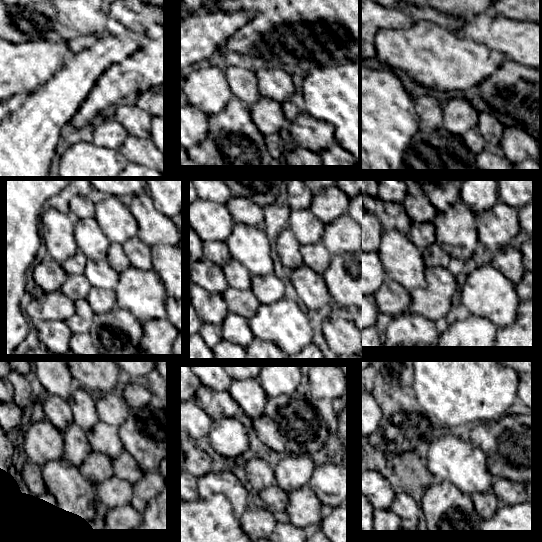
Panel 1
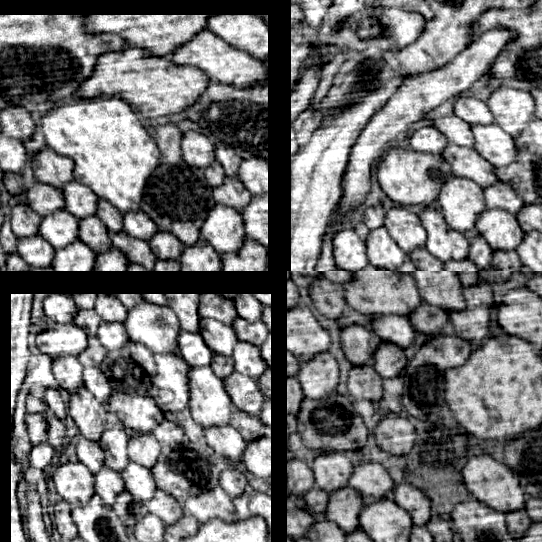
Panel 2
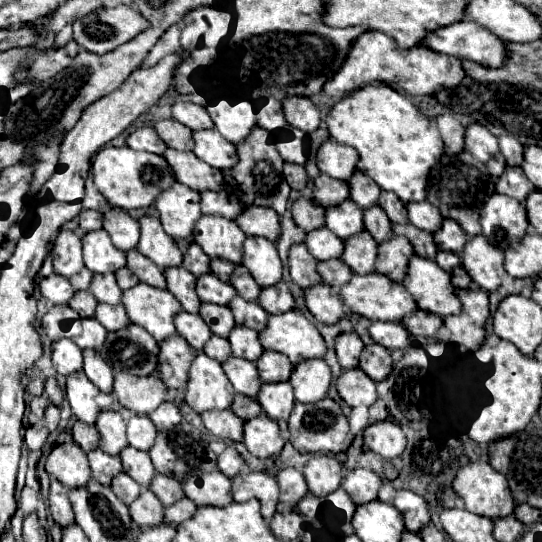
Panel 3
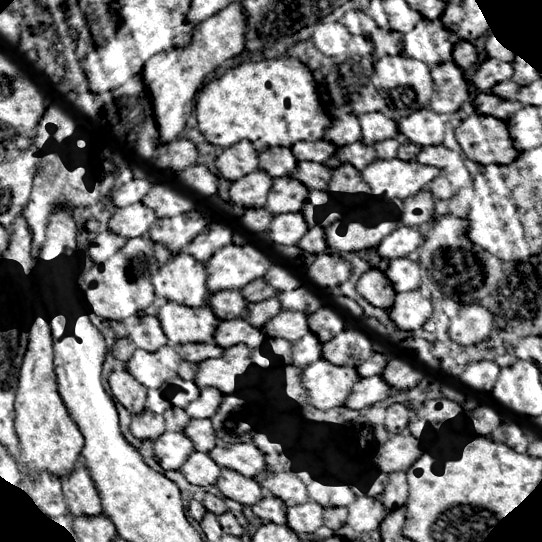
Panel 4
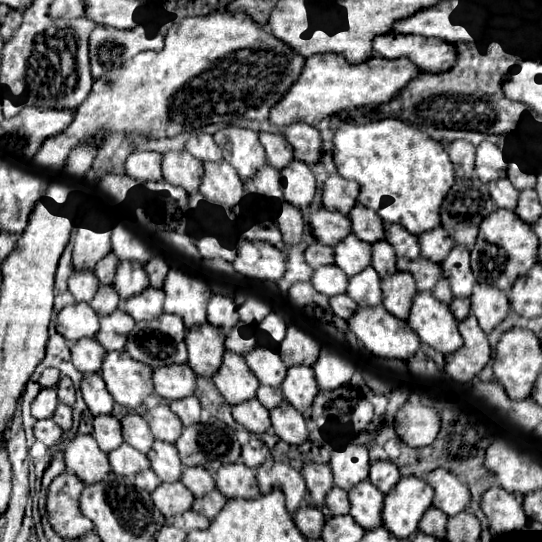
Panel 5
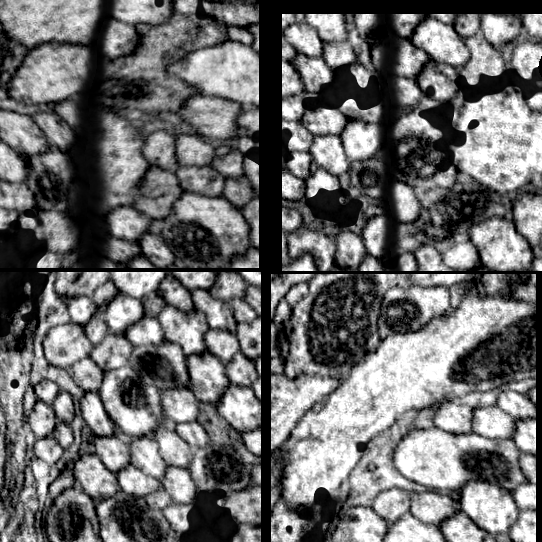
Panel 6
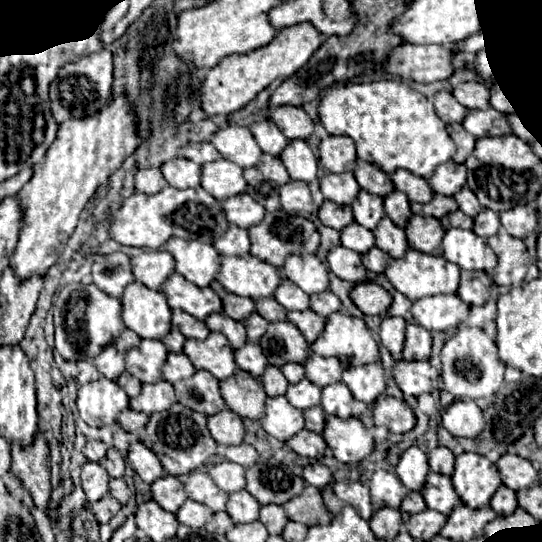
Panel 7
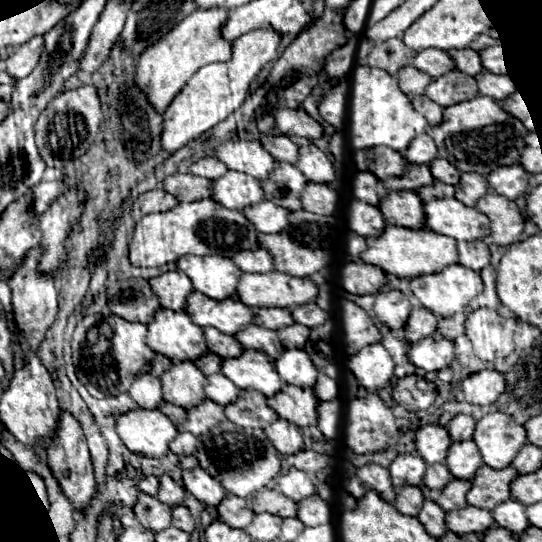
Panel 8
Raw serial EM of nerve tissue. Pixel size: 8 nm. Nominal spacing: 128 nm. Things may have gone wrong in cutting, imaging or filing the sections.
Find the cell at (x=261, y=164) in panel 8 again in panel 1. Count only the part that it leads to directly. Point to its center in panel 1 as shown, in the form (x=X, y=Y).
(x=208, y=89)

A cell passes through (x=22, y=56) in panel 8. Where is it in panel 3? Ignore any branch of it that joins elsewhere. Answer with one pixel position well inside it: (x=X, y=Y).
(x=31, y=7)

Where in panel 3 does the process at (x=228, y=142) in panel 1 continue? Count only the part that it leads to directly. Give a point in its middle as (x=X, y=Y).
(x=258, y=180)

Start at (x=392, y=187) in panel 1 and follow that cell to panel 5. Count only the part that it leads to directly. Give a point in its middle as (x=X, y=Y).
(x=435, y=244)

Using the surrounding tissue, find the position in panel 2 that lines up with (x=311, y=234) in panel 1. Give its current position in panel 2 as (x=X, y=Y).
(x=28, y=252)

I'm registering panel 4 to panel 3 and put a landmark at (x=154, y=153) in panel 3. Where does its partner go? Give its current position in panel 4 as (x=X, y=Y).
(x=117, y=253)

